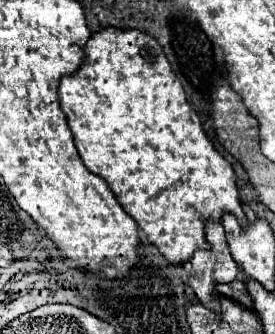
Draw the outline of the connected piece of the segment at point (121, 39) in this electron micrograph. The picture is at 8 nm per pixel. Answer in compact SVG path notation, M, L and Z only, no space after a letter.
M106 28L88 40L84 52L86 60L80 70L64 76L60 82L60 106L84 166L108 182L120 206L136 220L150 244L154 244L170 264L184 264L196 250L208 248L204 234L208 216L220 222L222 216L230 212L238 222L248 226L240 206L234 170L204 134L200 118L186 102L186 92L172 72L160 44L140 30L122 32Z

